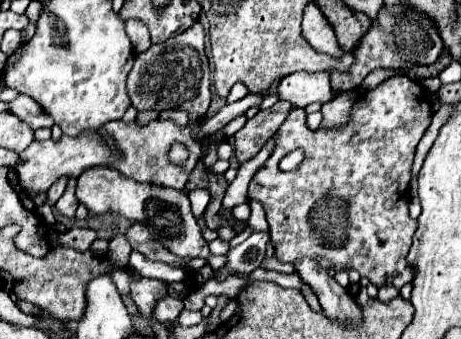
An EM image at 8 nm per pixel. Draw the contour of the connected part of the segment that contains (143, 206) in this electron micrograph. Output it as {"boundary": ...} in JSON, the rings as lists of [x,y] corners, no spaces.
{"boundary":[[[90,167],[82,171],[76,183],[76,199],[88,207],[90,213],[102,215],[102,213],[120,213],[130,221],[140,221],[172,251],[180,257],[208,257],[208,243],[204,241],[200,227],[190,211],[190,199],[184,191],[152,185],[152,183],[136,183],[124,175],[120,175],[116,169],[108,167]]]}

